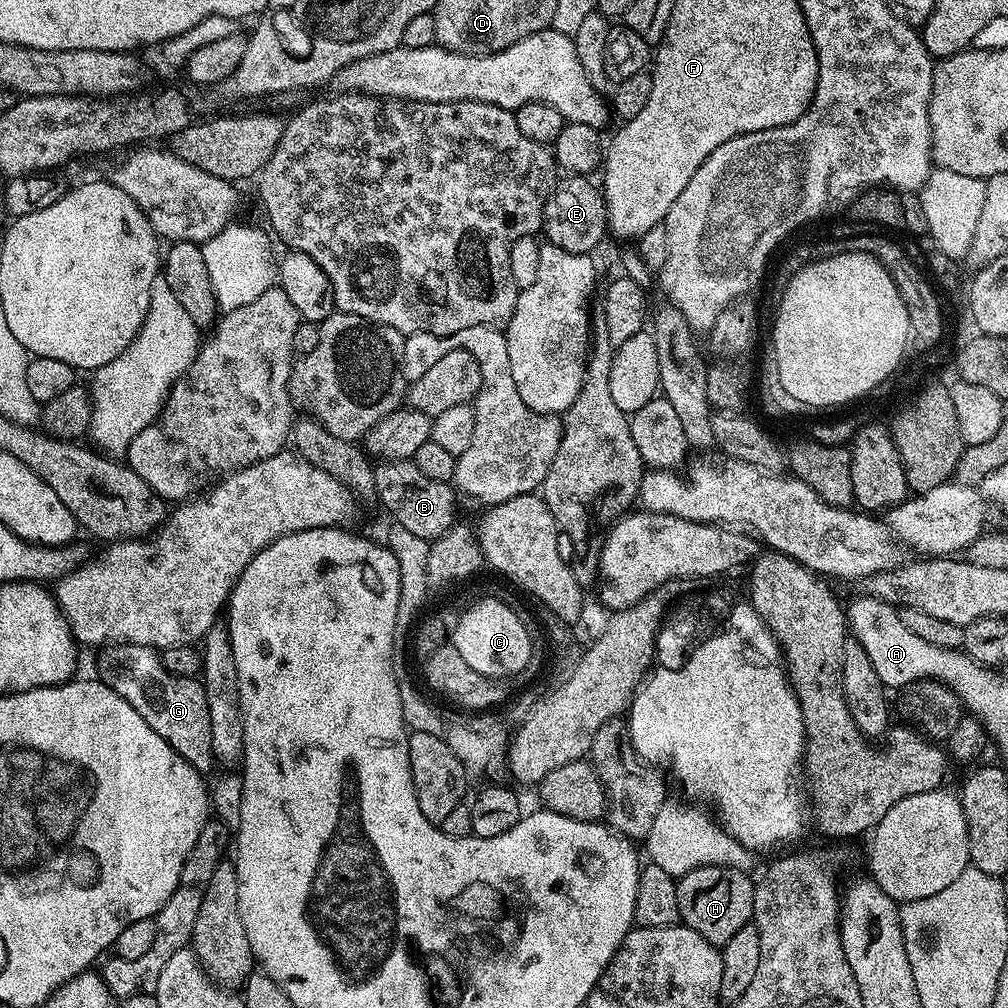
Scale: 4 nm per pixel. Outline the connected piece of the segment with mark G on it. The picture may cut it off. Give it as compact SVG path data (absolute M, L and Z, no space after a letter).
M113 644L105 647L100 656L99 679L113 690L182 758L208 774L214 768L214 757L210 746L210 714L206 710L206 694L203 683L196 678L172 676L160 661L157 649L141 644Z

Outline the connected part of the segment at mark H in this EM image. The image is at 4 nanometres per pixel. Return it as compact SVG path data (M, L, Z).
M698 866L698 870L690 870L686 875L679 877L676 882L678 890L678 914L684 927L694 930L694 934L702 934L706 942L723 946L742 930L742 926L753 923L752 911L754 910L754 894L756 884L748 877L749 873L742 868L722 866Z

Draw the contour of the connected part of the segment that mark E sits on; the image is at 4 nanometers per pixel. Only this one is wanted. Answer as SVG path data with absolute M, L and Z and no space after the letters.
M565 175L553 188L544 204L542 236L547 243L574 254L592 254L608 232L608 215L599 187L591 184L588 176Z

